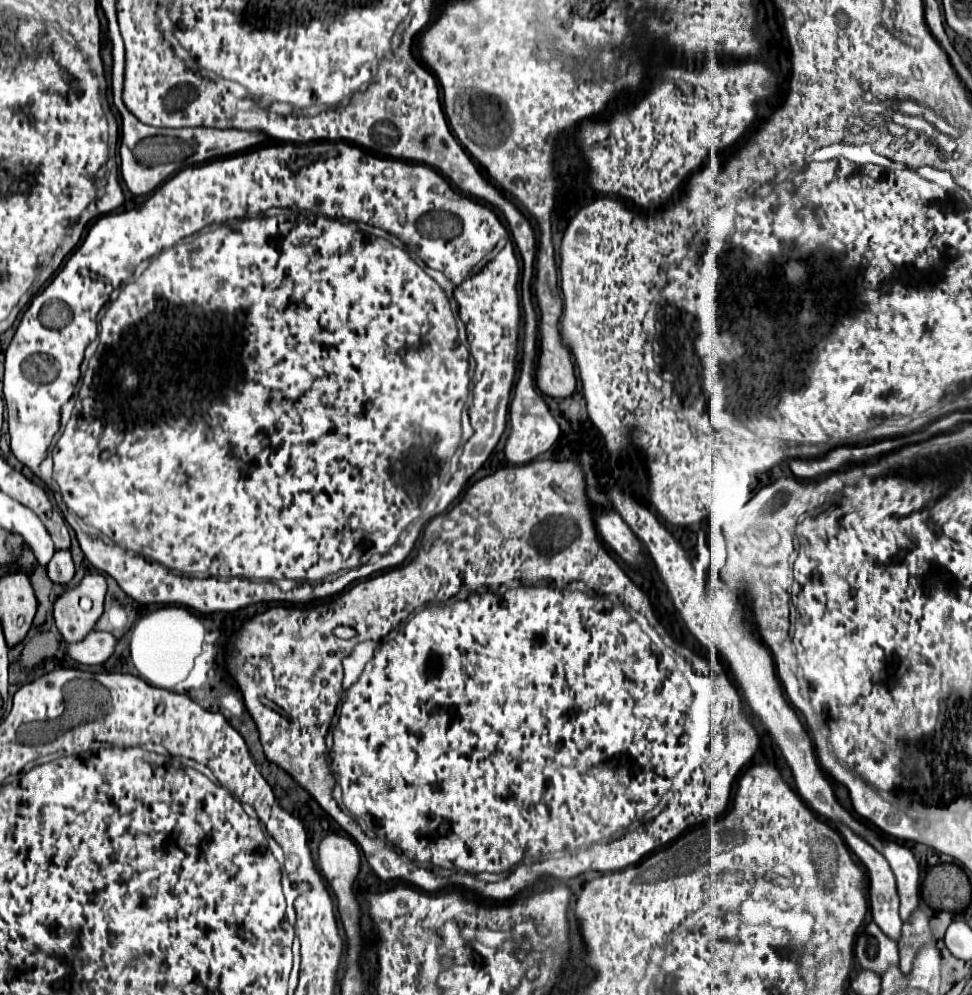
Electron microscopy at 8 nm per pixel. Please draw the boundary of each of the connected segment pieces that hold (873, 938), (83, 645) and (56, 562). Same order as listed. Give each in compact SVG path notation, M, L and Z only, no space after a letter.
M872 921L864 927L864 933L858 935L854 945L854 955L860 967L884 973L888 965L898 963L898 947L896 941L892 941L888 935L882 933L882 929Z
M90 631L86 639L78 643L68 643L66 651L74 661L82 665L100 665L114 653L114 645L116 645L114 635L102 631Z
M56 551L46 569L48 569L48 577L54 583L66 585L74 577L74 563L70 551Z

